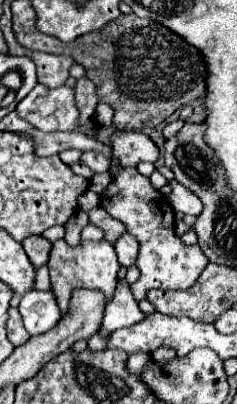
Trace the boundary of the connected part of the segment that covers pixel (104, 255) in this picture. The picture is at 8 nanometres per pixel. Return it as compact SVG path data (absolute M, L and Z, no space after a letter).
M57 240L51 250L51 258L47 262L49 274L51 274L51 284L53 292L57 298L57 306L61 310L61 316L69 312L69 302L71 302L71 292L75 288L89 288L89 290L99 290L105 296L105 304L109 304L109 298L113 298L113 286L117 286L117 272L119 272L119 262L115 248L101 240L101 242L81 242L79 246L71 248L65 240Z

